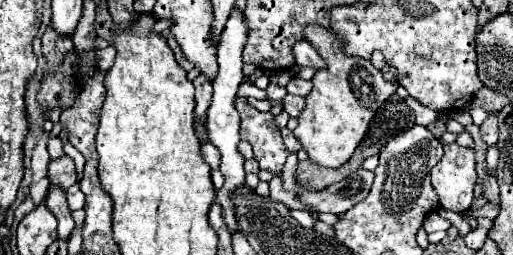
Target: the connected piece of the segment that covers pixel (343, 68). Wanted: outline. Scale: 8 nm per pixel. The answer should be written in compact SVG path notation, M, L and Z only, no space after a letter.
M308 26L304 28L304 40L320 52L326 68L316 70L312 78L312 92L306 96L306 108L298 116L294 134L302 142L302 148L308 150L312 162L338 168L350 160L356 146L364 138L374 112L396 92L398 84L384 80L382 72L374 68L370 60L344 54L344 42L340 42L334 30L324 30L324 26Z

